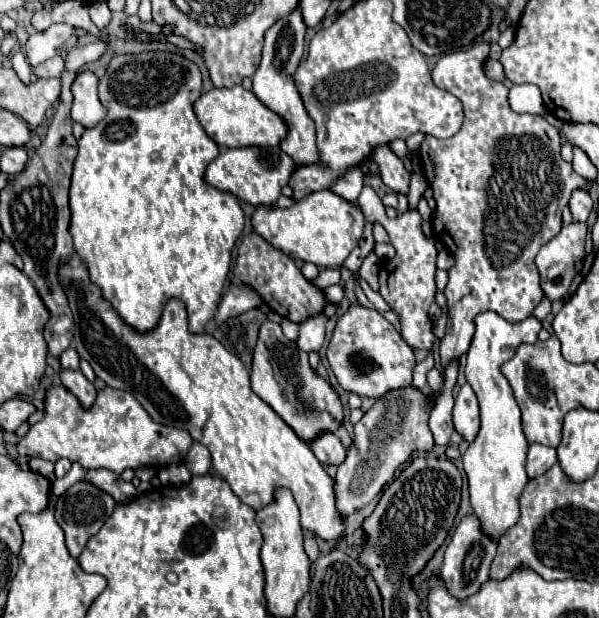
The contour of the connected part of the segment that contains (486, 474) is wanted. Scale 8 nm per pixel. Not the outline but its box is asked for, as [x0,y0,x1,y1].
[463,312,541,542]

